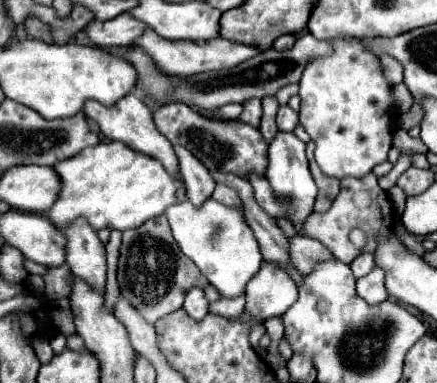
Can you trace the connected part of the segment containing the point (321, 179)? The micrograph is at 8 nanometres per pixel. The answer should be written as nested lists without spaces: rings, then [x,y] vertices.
[[[311,140],[311,142],[307,144],[307,158],[309,158],[309,168],[311,168],[311,174],[313,174],[313,178],[315,178],[315,184],[317,184],[317,188],[319,188],[315,206],[331,206],[333,200],[335,200],[335,196],[339,194],[339,180],[331,178],[331,176],[325,176],[325,174],[319,170],[319,166],[317,166],[315,158],[313,158],[313,150],[315,150],[315,142]]]

